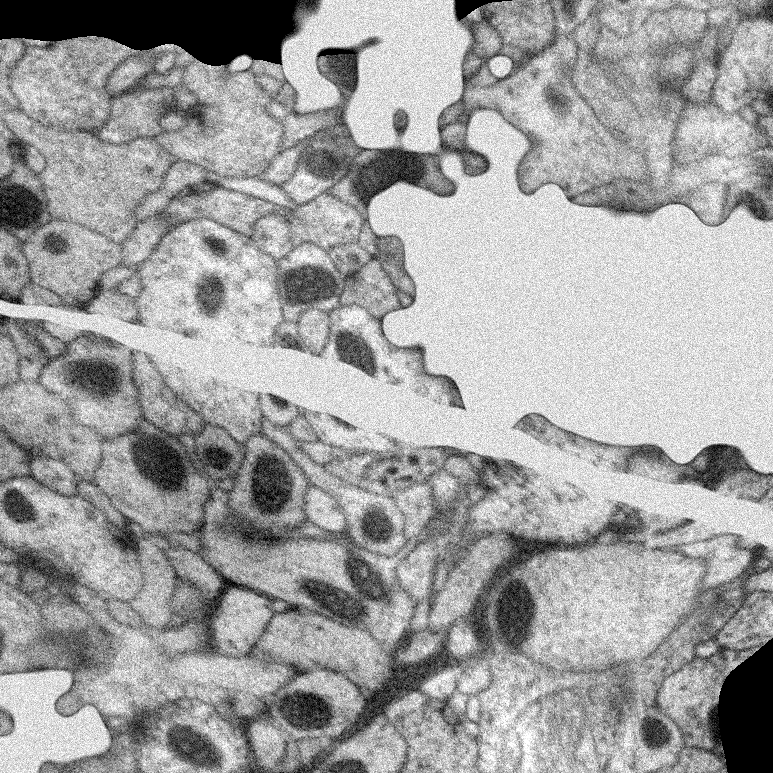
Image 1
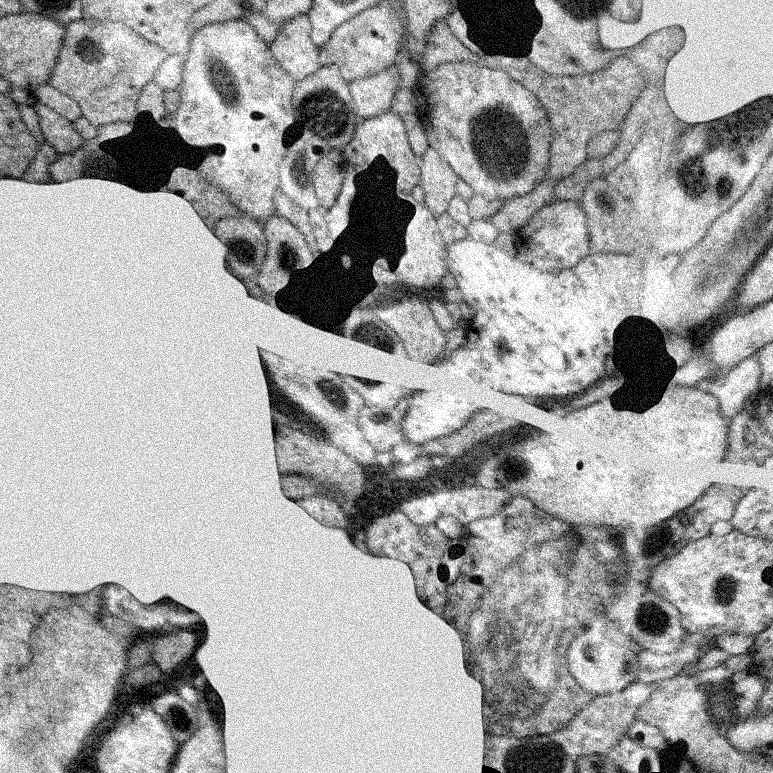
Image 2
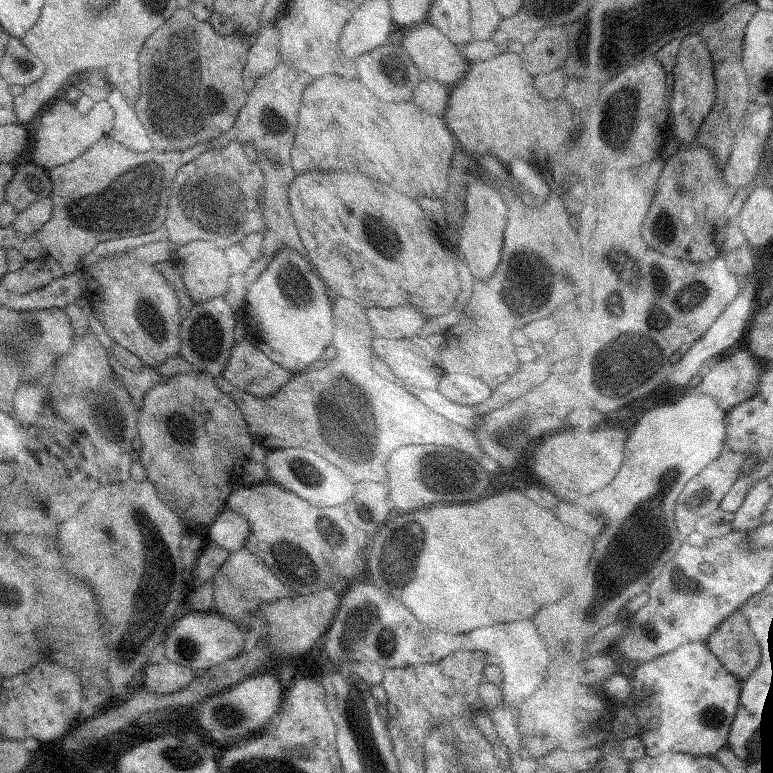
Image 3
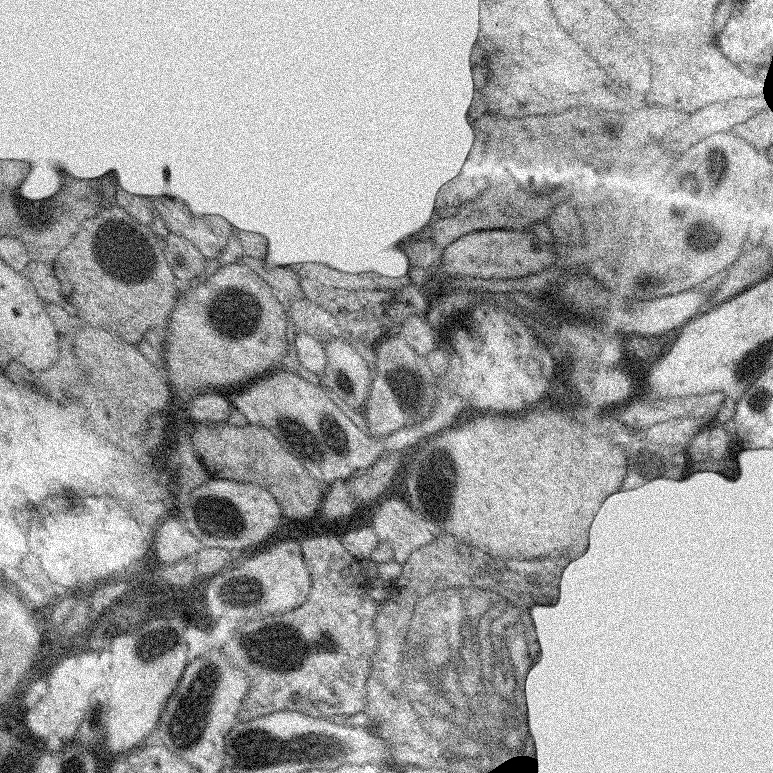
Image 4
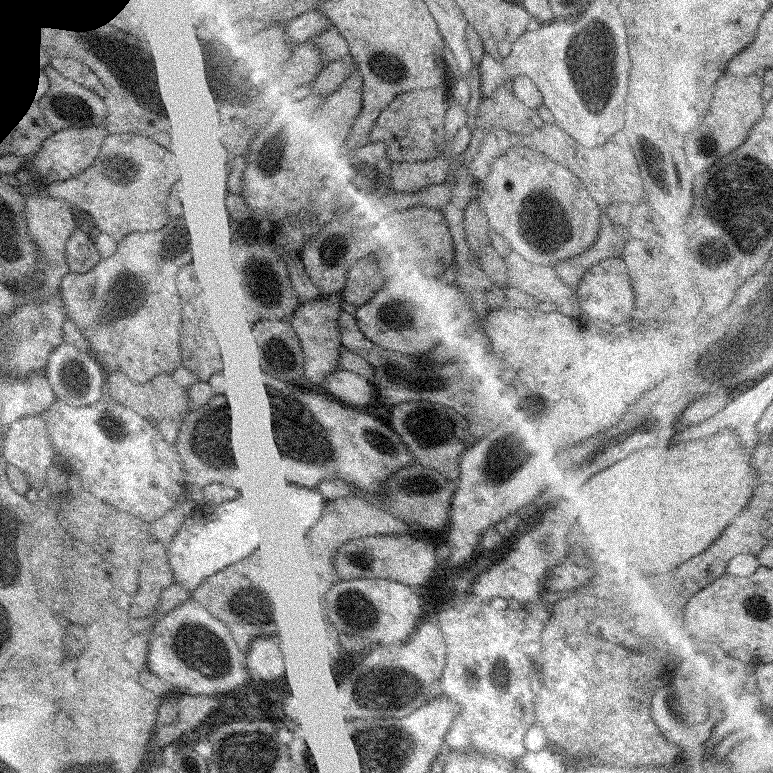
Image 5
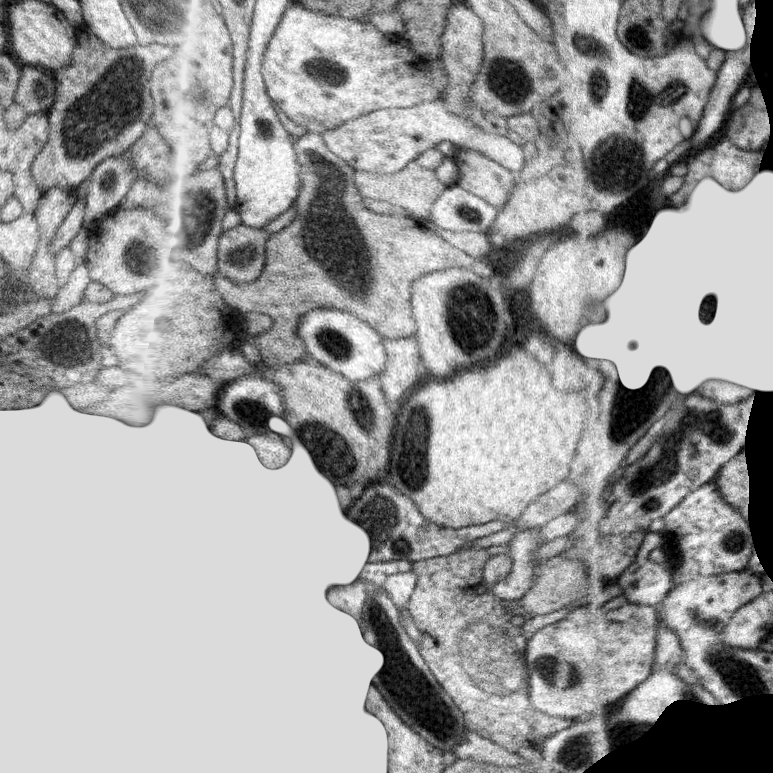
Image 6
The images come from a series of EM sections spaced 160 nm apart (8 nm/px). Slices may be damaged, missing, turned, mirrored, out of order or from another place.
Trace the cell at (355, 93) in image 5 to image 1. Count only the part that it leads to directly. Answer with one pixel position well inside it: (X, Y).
(271, 233)

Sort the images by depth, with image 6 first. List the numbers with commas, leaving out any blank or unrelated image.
6, 3, 4, 1, 2, 5

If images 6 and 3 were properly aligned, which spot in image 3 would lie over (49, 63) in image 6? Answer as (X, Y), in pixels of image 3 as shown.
(54, 166)

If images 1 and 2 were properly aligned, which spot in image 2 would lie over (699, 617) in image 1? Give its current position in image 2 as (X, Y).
(704, 491)

